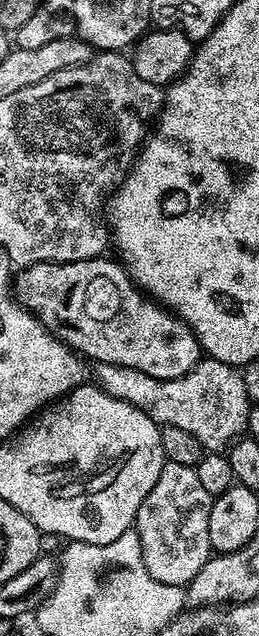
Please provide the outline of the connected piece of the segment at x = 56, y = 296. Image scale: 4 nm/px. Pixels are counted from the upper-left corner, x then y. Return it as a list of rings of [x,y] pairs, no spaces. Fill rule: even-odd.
[[[108,259],[79,260],[73,264],[32,264],[19,273],[19,295],[28,311],[36,313],[40,321],[69,348],[89,361],[96,360],[97,365],[126,366],[159,380],[185,376],[191,368],[196,367],[202,356],[200,343],[191,328],[179,316],[163,306],[157,306],[154,300],[141,292],[121,263]]]

